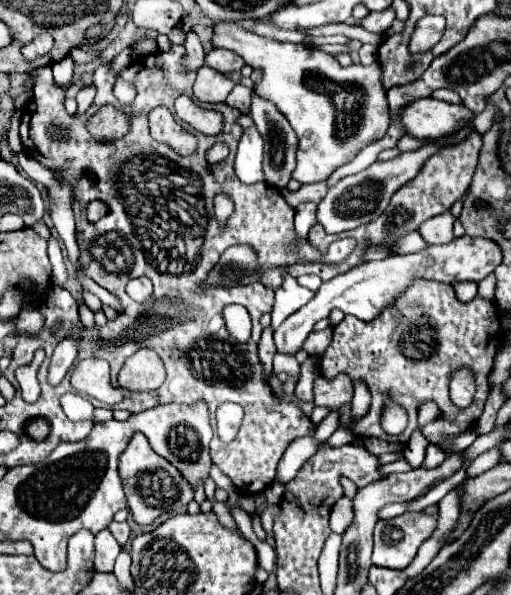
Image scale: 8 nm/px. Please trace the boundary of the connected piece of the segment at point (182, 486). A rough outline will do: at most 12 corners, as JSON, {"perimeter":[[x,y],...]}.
{"perimeter":[[134,434],[120,456],[128,508],[140,526],[194,496],[168,460]]}

